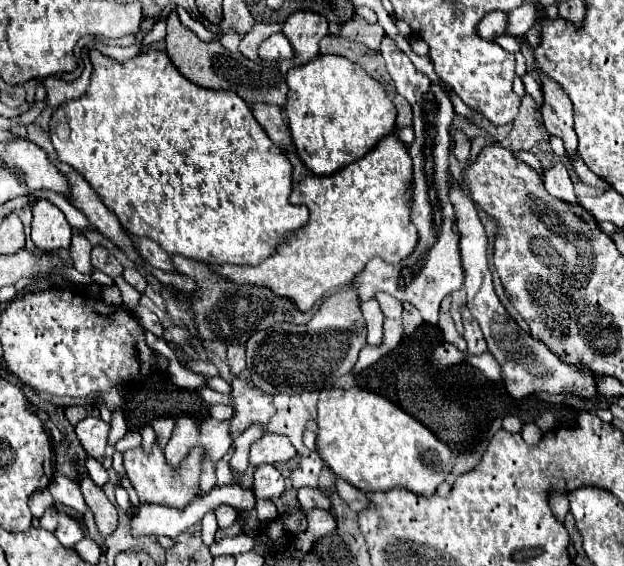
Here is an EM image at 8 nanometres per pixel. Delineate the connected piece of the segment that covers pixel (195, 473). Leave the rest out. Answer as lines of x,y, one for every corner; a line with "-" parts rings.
153,442
149,452
145,452
143,446
123,452
123,466
125,466
127,478
131,480
135,492
143,504
161,504
161,506
169,506
175,510
183,510
187,504
191,504
203,492
199,482
201,482
203,462
207,458
205,452
207,450
203,446
195,446
189,450
189,454
181,460
181,464
177,468
171,468
165,460
163,448
157,442

